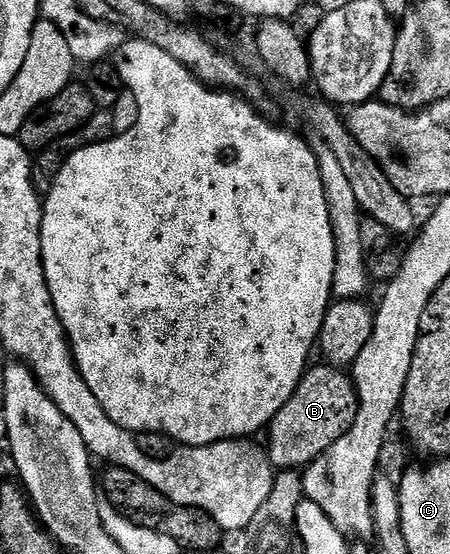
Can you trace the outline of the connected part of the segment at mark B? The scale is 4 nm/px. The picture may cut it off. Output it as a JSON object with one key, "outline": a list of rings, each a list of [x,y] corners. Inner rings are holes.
{"outline":[[[309,367],[294,394],[278,410],[266,429],[266,455],[273,469],[300,470],[319,458],[342,434],[350,430],[356,417],[356,385],[347,371],[339,367]]]}

